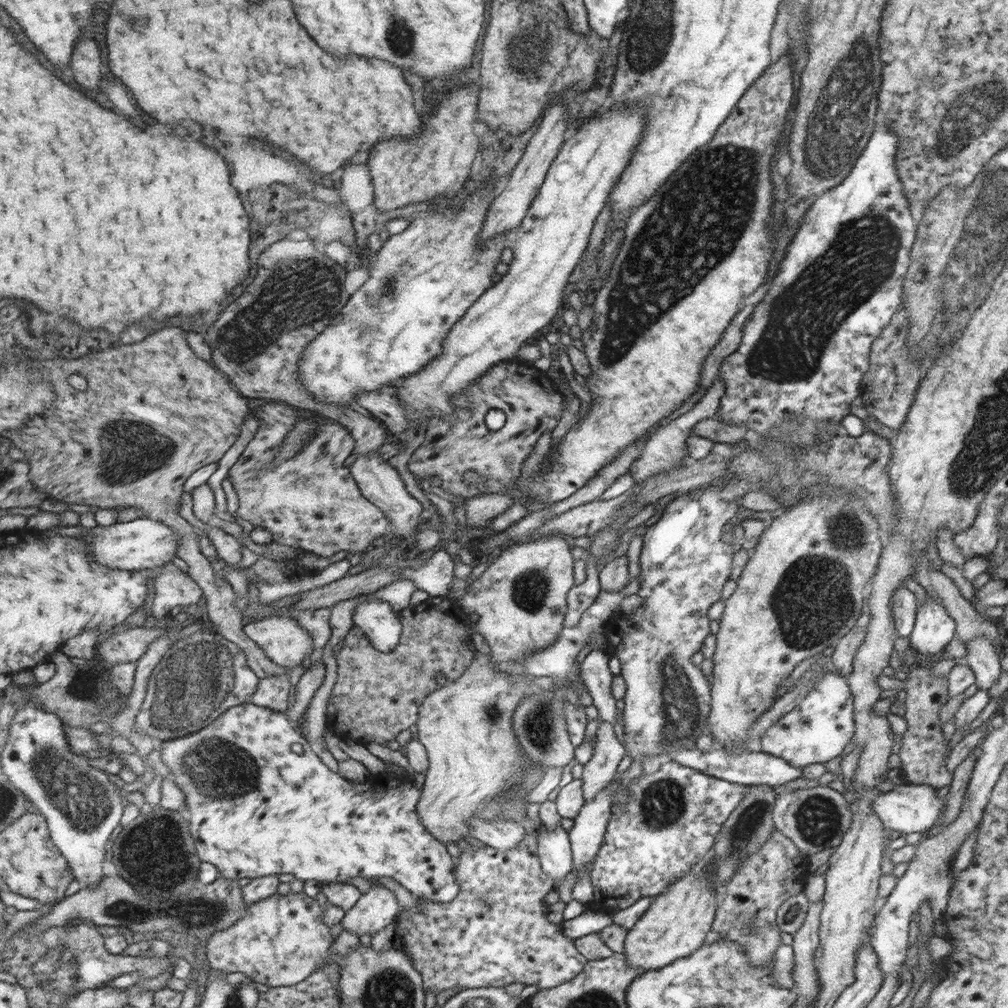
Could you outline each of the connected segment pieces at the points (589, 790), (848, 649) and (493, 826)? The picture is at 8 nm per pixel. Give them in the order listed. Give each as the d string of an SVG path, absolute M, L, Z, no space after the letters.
M601 720L593 739L593 756L584 765L582 774L583 796L585 802L606 789L618 773L622 758L627 756L627 750L618 742L613 725Z
M862 613L856 626L853 626L834 646L835 650L831 655L832 662L843 677L848 676L853 670L853 657L866 636L869 623L870 615Z
M474 816L470 817L470 834L486 846L507 852L524 839L525 831L520 822L488 821Z

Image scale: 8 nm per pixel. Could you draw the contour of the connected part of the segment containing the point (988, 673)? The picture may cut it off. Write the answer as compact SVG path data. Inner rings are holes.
M978 636L970 639L970 643L965 647L967 655L964 657L964 662L976 675L975 685L978 690L989 690L1002 673L1001 657L995 650L994 643L990 643L984 636Z

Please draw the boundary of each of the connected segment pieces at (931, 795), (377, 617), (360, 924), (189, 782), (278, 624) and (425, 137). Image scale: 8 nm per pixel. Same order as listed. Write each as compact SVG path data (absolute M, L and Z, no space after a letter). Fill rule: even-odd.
M896 785L894 790L883 796L872 799L874 814L882 820L882 826L890 829L896 835L921 832L929 835L932 828L938 823L938 817L944 810L943 798L938 798L938 789L929 785Z
M370 594L360 598L354 610L354 624L368 636L372 645L382 652L392 652L401 642L402 621L392 612L388 602L370 598Z
M379 883L372 884L350 908L338 930L344 928L358 933L358 936L365 933L372 936L396 921L401 909L396 894L390 888Z
M244 704L228 710L221 718L218 718L213 724L207 725L203 730L192 735L168 740L162 745L162 760L170 768L170 774L176 778L176 784L186 792L186 801L188 801L187 812L190 812L190 827L195 837L195 846L198 848L199 856L204 862L210 862L220 867L221 876L240 879L251 878L258 879L278 874L294 874L296 878L306 881L314 880L318 872L318 882L321 885L327 883L346 883L350 877L360 876L363 879L382 878L389 876L397 880L404 886L412 896L420 899L430 899L434 902L447 903L461 894L461 886L454 880L454 864L452 856L446 850L445 844L439 842L435 836L422 825L418 813L416 813L416 804L420 798L420 790L410 786L402 779L382 778L386 772L378 774L369 774L362 784L354 784L334 770L330 770L322 758L320 758L319 749L302 734L297 725L288 715L277 712L272 708L257 706L256 704Z
M288 614L246 623L244 629L264 648L268 658L288 670L304 665L316 650L316 637L310 629Z
M478 84L455 87L440 100L434 112L428 113L428 125L418 138L384 139L368 150L373 202L380 212L425 200L431 203L442 201L448 207L465 188L473 170L474 158L480 150L480 138L474 134L479 93Z

